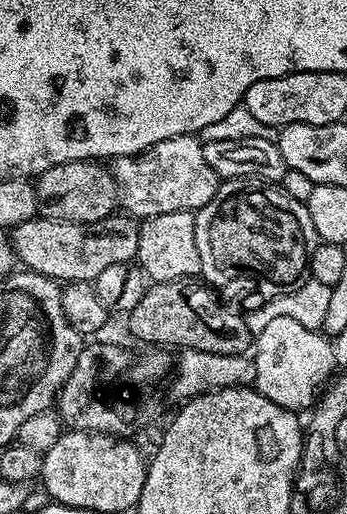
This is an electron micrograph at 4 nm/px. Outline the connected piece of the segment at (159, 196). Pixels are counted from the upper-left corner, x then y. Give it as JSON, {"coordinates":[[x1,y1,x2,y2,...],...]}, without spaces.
{"coordinates":[[181,135,175,139,160,141,146,151,140,152,139,155,117,156,109,164,109,169,118,186,119,204,123,208,126,206,125,210,134,217,149,217,160,213,176,213,177,211,197,212,199,207,208,205,208,201,212,201,220,182,212,165,208,165,208,161,204,161,202,143,193,135]]}

